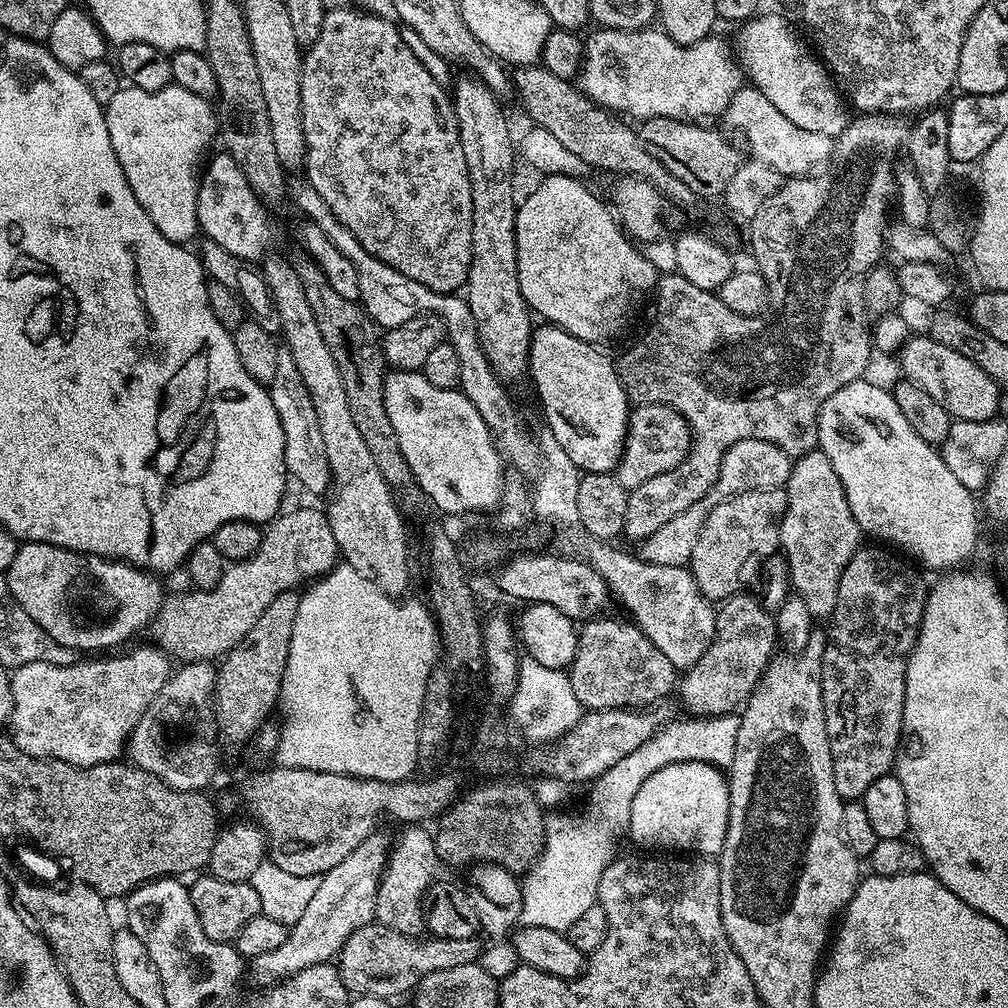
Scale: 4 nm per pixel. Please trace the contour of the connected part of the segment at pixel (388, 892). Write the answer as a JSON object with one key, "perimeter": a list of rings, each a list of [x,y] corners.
{"perimeter":[[[408,826],[400,837],[395,837],[388,854],[388,865],[378,886],[376,920],[406,936],[419,937],[426,928],[424,896],[437,879],[436,842],[431,831],[424,826]]]}

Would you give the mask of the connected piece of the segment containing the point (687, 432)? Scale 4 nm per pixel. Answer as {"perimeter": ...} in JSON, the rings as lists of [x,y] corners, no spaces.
{"perimeter":[[[638,404],[628,413],[628,433],[624,435],[624,449],[620,461],[616,463],[614,475],[617,482],[626,490],[674,470],[686,458],[692,445],[692,431],[688,419],[678,410],[665,404]]]}

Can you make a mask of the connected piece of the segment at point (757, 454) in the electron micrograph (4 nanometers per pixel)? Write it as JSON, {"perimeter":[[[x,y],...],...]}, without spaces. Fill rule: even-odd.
{"perimeter":[[[765,440],[734,442],[734,446],[730,446],[730,450],[724,452],[718,482],[714,482],[712,489],[701,500],[694,502],[694,506],[686,506],[682,514],[670,518],[666,526],[654,530],[650,538],[643,540],[639,545],[639,555],[648,563],[658,566],[687,565],[694,551],[694,545],[698,542],[698,534],[702,534],[702,526],[710,510],[714,510],[718,502],[759,488],[784,488],[790,478],[793,463],[793,457],[787,456],[777,444],[771,444]]]}

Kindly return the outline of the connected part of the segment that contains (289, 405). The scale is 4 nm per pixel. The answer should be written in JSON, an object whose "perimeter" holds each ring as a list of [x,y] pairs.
{"perimeter":[[[283,346],[278,350],[278,374],[274,374],[270,391],[274,410],[278,410],[278,422],[282,422],[284,461],[289,477],[295,483],[297,480],[306,491],[313,492],[316,496],[322,495],[323,492],[325,495],[332,482],[332,471],[326,462],[322,434],[318,430],[318,414],[314,414],[314,402],[310,402],[306,382],[302,382],[302,374],[298,374],[298,366],[294,366],[290,350]]]}

